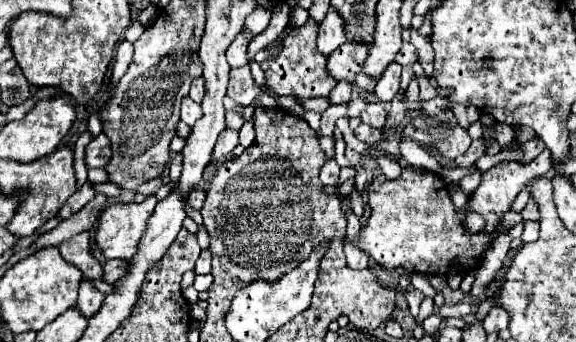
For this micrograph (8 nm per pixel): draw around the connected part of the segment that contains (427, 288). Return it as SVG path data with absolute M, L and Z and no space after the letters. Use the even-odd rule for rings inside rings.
M415 273L412 276L411 284L413 284L414 288L421 291L425 296L434 298L437 294L434 288L430 285L426 276L422 275L422 273Z

